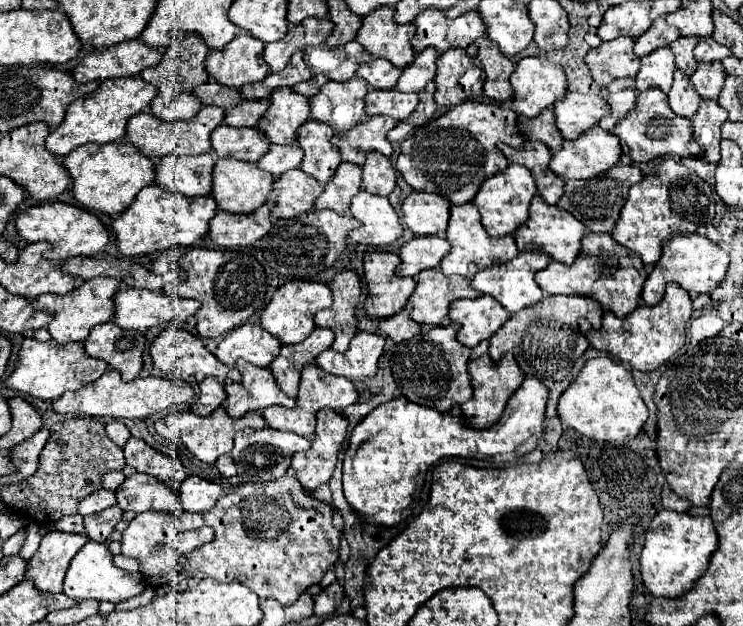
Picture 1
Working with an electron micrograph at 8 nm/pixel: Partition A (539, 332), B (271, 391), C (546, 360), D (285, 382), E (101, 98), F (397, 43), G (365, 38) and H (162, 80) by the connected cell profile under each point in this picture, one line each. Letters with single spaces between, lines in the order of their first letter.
A C
B
D
E
F G
H

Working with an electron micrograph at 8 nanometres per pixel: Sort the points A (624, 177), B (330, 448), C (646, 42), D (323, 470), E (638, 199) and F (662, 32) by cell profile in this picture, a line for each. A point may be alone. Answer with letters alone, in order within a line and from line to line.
A
B D
C F
E

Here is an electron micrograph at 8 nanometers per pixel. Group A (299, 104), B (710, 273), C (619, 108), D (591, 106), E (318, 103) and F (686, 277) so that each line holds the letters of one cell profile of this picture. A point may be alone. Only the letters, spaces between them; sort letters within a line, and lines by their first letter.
A
B F
C
D
E

